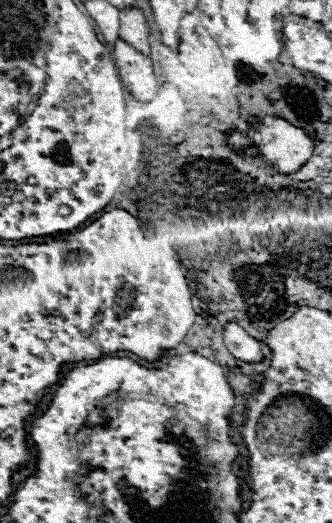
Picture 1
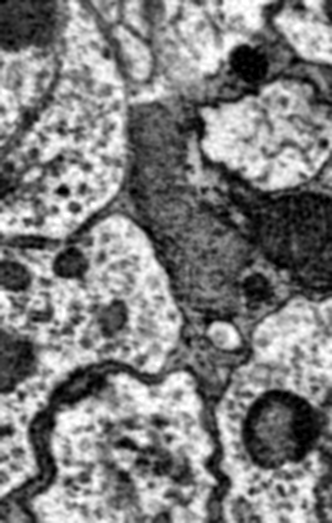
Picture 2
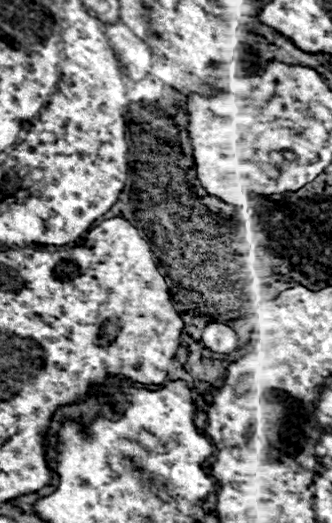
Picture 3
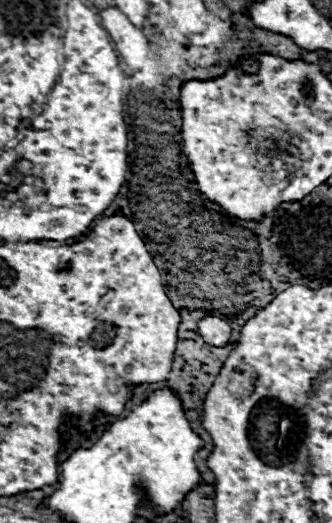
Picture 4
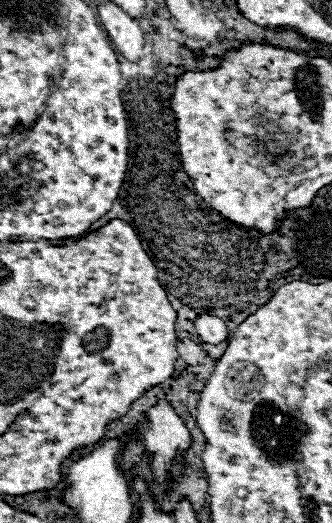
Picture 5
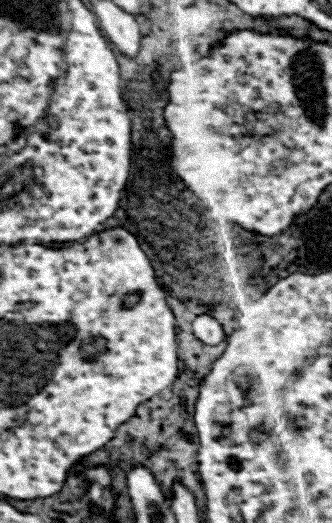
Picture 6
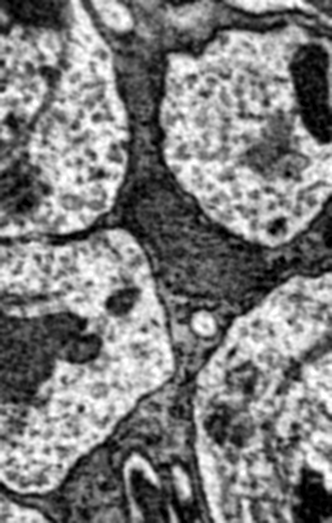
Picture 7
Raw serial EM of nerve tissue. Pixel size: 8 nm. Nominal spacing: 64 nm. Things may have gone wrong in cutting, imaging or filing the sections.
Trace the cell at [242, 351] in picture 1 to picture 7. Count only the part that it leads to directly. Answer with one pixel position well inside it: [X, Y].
[203, 323]

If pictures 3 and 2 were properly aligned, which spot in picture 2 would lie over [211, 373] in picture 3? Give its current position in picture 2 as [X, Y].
[211, 369]

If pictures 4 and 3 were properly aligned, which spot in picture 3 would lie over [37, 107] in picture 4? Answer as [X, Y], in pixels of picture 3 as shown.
[37, 111]

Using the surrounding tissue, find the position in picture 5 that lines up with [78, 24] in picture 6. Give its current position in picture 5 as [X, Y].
[77, 20]

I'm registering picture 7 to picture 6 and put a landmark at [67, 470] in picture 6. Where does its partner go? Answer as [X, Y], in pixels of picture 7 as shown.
[66, 466]

